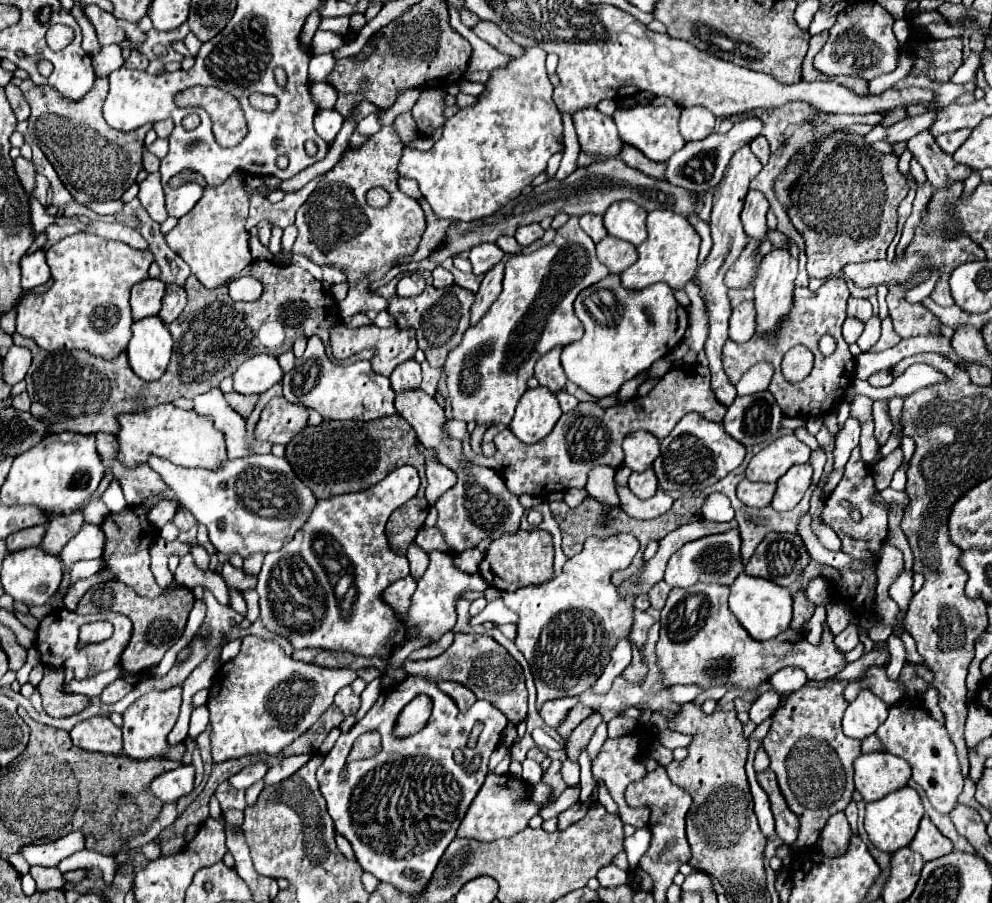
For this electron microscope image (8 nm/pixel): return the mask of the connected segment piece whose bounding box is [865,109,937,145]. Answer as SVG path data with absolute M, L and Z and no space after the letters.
M929 109L927 113L923 113L923 115L917 115L917 117L913 117L913 119L903 119L901 123L897 123L897 125L893 125L893 127L881 127L881 125L875 125L873 127L873 131L869 133L869 135L865 135L865 141L871 145L871 143L875 143L875 141L879 141L879 139L887 139L889 143L897 143L897 141L907 141L907 139L911 139L913 135L917 135L917 133L921 133L921 131L925 131L925 129L931 129L931 125L935 123L935 119L937 119L937 111L933 111L933 109Z

